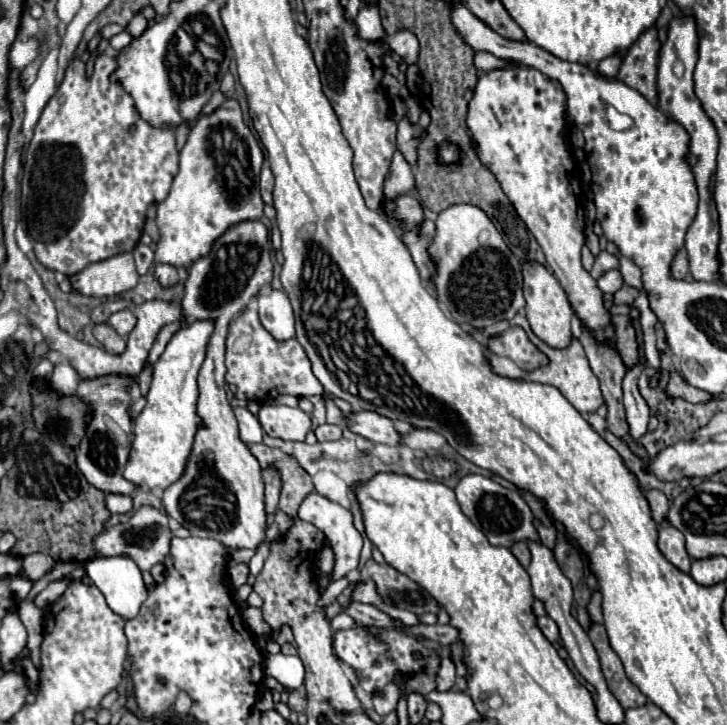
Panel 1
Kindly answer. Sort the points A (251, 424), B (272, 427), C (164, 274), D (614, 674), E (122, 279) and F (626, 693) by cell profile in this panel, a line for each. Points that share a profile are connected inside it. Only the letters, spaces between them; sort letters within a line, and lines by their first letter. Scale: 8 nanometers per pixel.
A
B
C
D F
E

